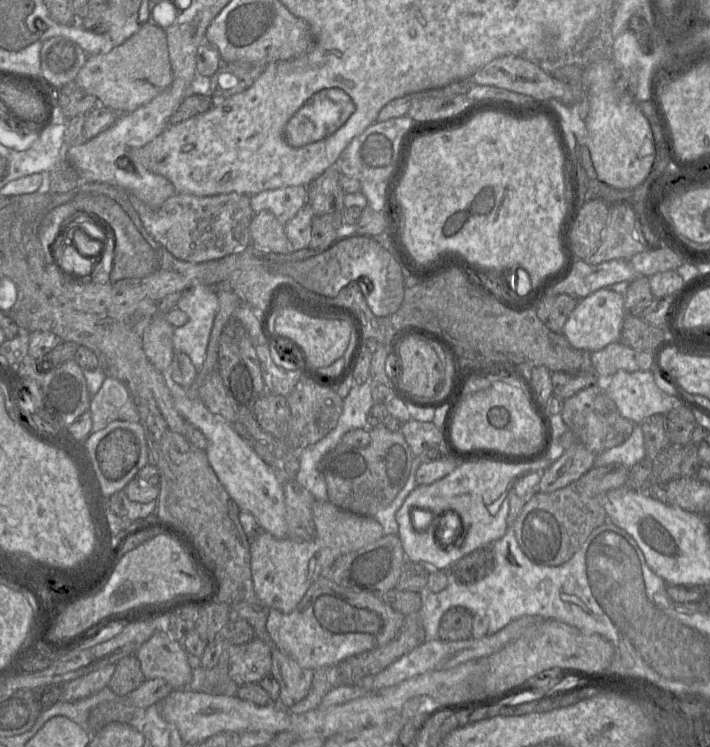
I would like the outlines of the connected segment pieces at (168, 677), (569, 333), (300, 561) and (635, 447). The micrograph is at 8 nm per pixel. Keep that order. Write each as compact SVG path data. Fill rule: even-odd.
M165 630L155 632L135 656L145 679L161 678L173 689L181 689L187 687L193 678L188 652Z
M601 288L578 300L565 323L562 334L573 347L595 352L610 343L619 341L625 316L623 295L609 288Z
M316 500L312 514L316 533L310 541L295 541L289 537L277 539L265 531L260 531L250 540L253 587L257 599L266 609L291 613L310 585L337 558L384 536L381 524L372 516L346 511L330 501Z
M635 425L632 434L624 443L596 455L594 467L621 464L631 468L645 457L643 432L640 425Z

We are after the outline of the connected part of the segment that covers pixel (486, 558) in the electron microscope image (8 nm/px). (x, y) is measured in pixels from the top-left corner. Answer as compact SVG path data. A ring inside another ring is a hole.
M485 544L465 554L444 570L448 577L462 583L476 583L495 567L493 544Z

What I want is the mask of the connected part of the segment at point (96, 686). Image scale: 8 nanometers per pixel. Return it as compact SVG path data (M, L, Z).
M109 664L64 684L59 701L75 702L97 693L108 686L114 671L115 665Z

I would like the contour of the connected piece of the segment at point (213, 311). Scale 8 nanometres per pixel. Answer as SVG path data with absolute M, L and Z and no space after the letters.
M197 284L181 295L176 308L187 314L188 321L185 325L174 328L175 352L188 355L199 372L206 358L211 331L219 310L218 296L214 288Z

